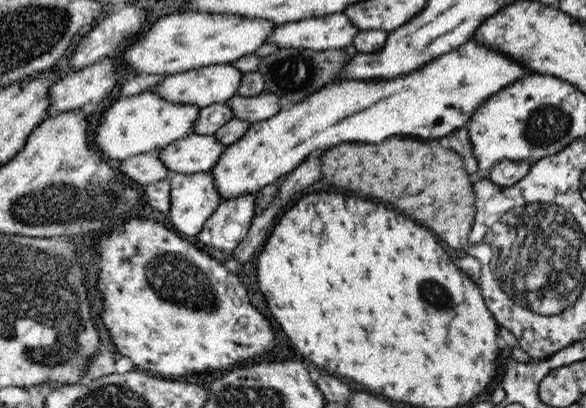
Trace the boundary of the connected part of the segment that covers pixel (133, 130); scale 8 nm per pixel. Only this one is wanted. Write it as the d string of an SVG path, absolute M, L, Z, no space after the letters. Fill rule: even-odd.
M154 89L121 97L102 113L95 130L95 143L101 154L107 154L111 162L123 162L137 154L160 152L169 144L194 133L193 126L199 118L200 109L191 103L171 102Z

